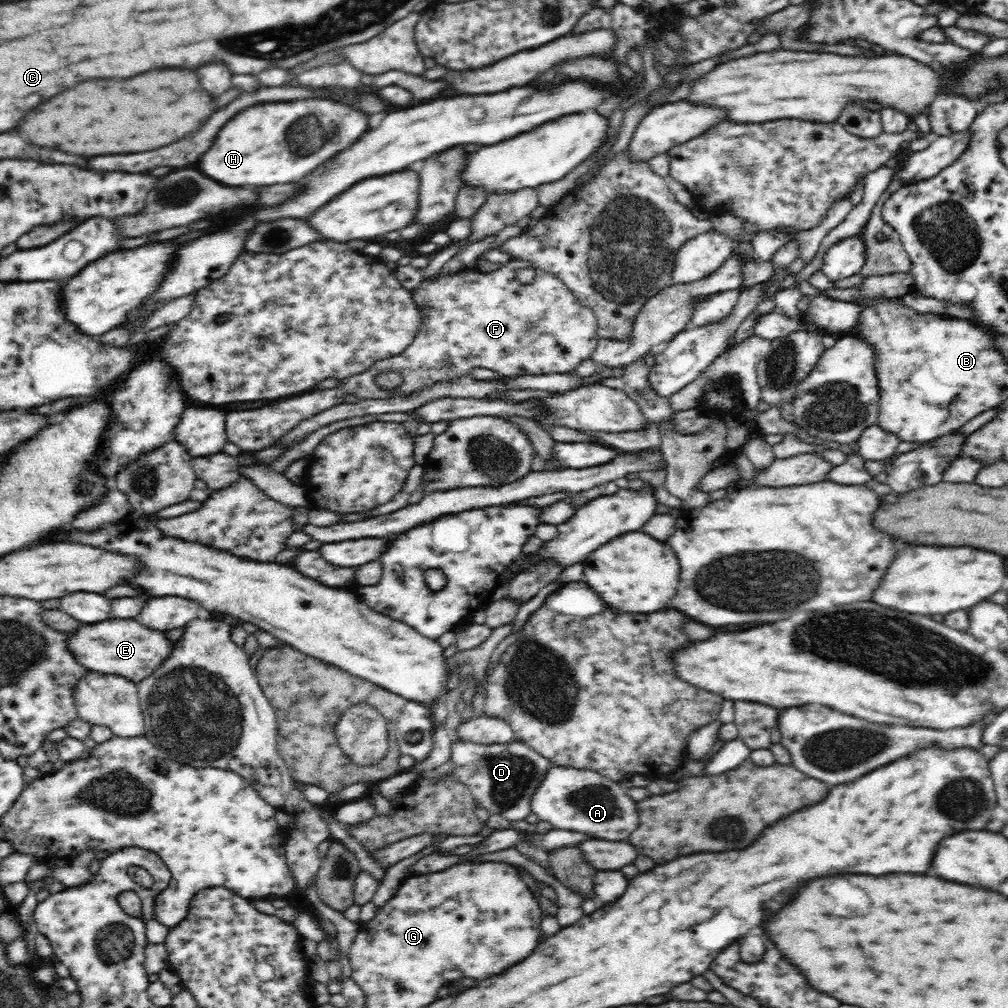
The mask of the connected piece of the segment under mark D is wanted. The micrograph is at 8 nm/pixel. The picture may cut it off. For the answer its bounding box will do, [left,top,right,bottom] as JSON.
[450,740,552,820]

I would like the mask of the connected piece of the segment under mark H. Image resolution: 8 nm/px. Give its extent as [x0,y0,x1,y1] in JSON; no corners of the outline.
[198,98,370,186]

